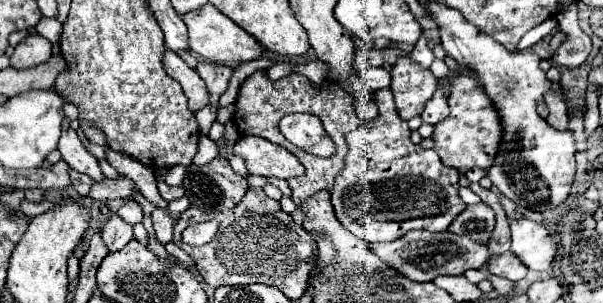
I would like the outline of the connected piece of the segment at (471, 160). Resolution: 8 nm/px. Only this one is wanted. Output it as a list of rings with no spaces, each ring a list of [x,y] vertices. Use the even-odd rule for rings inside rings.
[[[455,74],[451,78],[447,100],[451,114],[435,126],[433,150],[439,154],[445,166],[457,168],[459,172],[467,172],[475,166],[489,168],[489,164],[493,164],[493,156],[497,156],[497,144],[501,144],[501,118],[497,116],[493,102],[489,96],[485,96],[485,90],[479,86],[479,82],[467,74]]]

